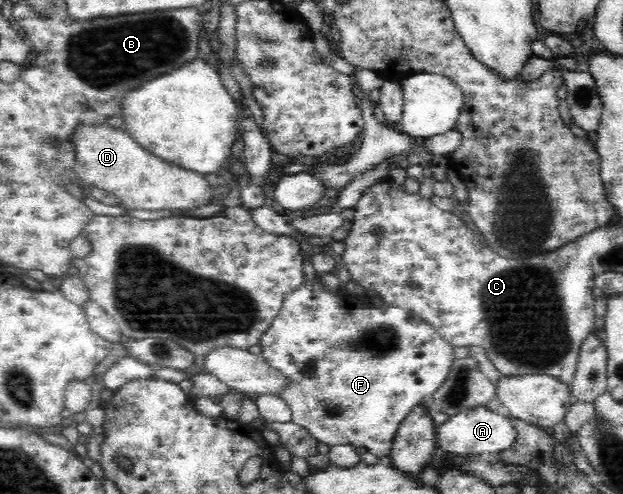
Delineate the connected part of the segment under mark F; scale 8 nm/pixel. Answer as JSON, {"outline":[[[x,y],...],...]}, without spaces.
{"outline":[[[306,281],[306,283],[302,283],[301,286],[298,286],[286,295],[280,309],[280,314],[272,321],[269,328],[265,330],[264,335],[260,338],[259,345],[261,345],[261,353],[263,353],[260,357],[270,368],[273,368],[274,371],[279,372],[285,377],[286,385],[280,391],[277,391],[276,394],[292,410],[292,422],[300,425],[300,427],[304,427],[319,442],[326,443],[329,446],[355,445],[356,447],[366,447],[373,456],[385,458],[391,452],[396,432],[404,418],[410,413],[413,406],[417,406],[422,399],[426,399],[428,393],[433,395],[433,393],[436,393],[436,390],[440,389],[440,385],[449,378],[453,361],[456,359],[454,358],[455,346],[444,341],[432,325],[423,321],[412,312],[388,304],[384,304],[382,307],[378,307],[378,309],[370,309],[370,303],[360,299],[360,295],[348,295],[348,291],[330,293],[318,281]]]}

